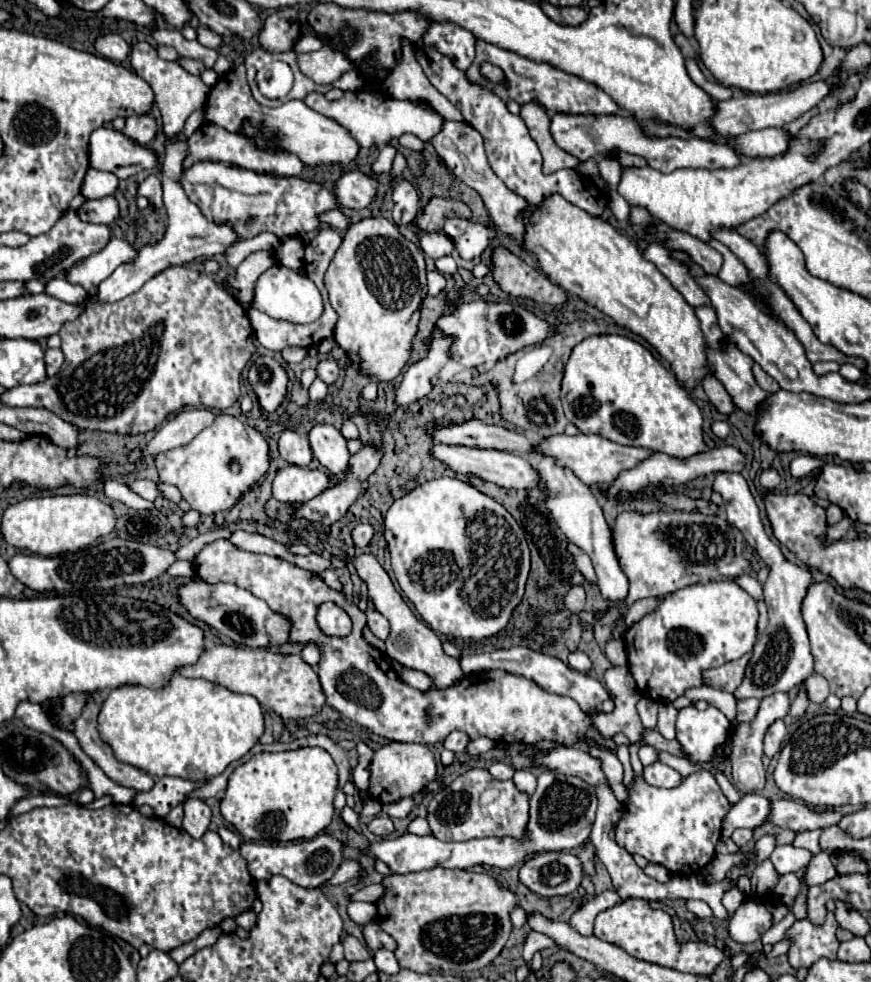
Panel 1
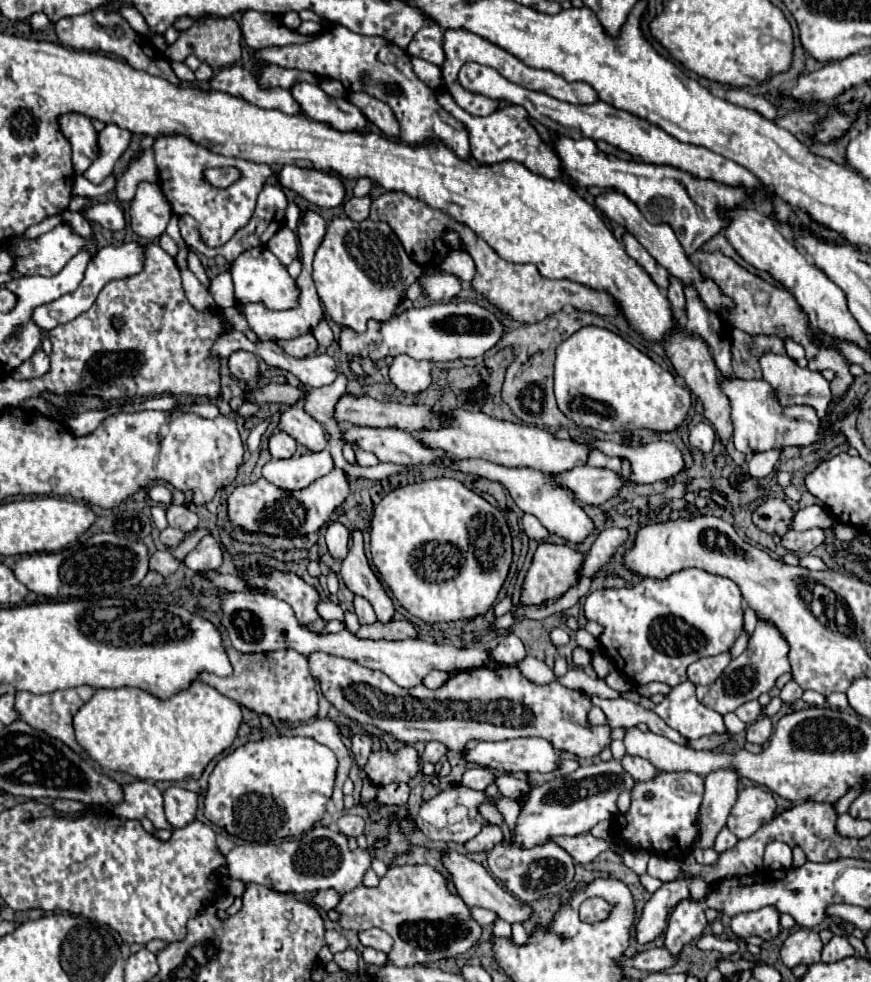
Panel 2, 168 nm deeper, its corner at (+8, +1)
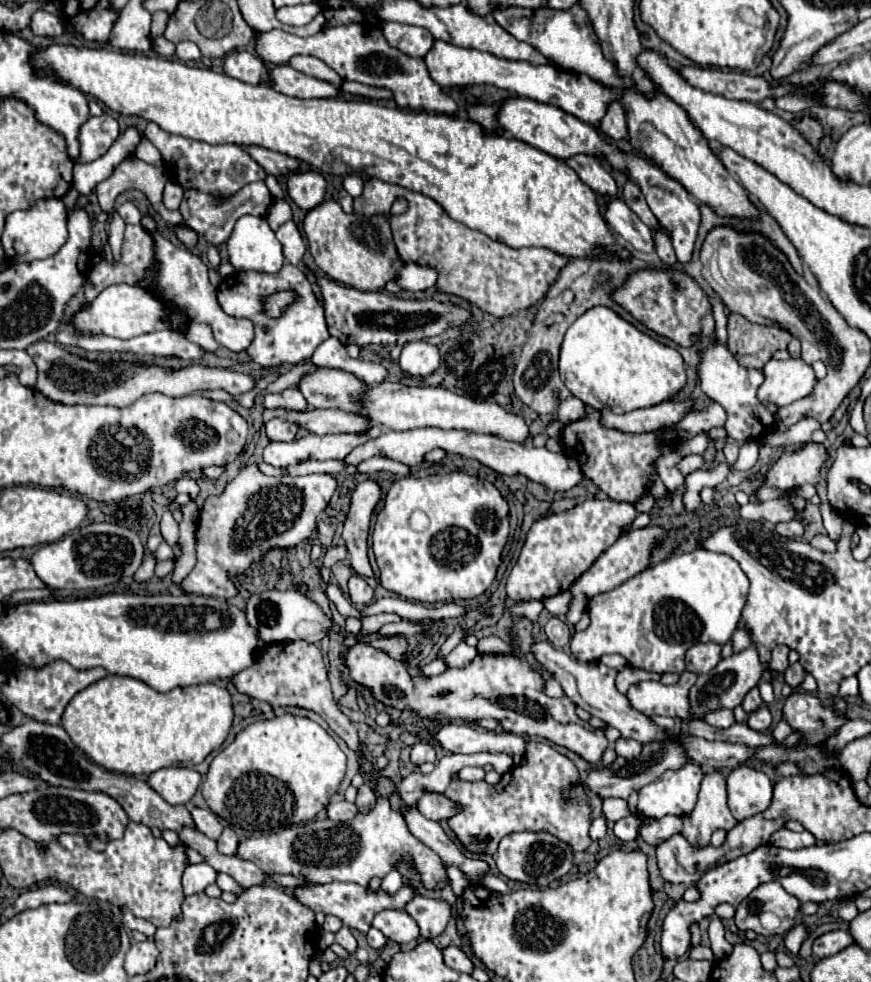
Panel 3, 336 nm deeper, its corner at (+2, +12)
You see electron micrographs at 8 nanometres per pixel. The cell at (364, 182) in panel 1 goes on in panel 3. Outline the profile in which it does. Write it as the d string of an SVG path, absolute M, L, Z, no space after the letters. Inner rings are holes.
M256 145L246 147L246 151L252 155L254 161L258 161L266 169L268 175L280 177L280 175L290 175L290 173L300 171L300 161L290 157L290 155L270 151L270 149L264 149L264 147L256 147Z

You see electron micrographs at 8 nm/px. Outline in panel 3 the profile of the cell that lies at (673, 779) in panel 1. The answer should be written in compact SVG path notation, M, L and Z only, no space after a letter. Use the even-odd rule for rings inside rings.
M620 737L620 739L616 741L614 749L616 749L616 753L618 753L620 757L624 757L624 759L634 759L634 757L638 757L638 753L642 753L642 745L640 745L638 741L626 739L626 737Z

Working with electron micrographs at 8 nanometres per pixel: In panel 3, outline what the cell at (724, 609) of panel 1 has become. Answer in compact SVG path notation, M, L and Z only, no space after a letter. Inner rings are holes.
M694 549L684 555L668 557L656 567L648 567L642 573L626 579L622 585L612 591L600 593L588 601L588 615L592 619L586 631L572 635L572 655L578 661L598 661L606 653L622 655L630 667L654 671L654 673L676 673L680 675L686 667L684 655L696 643L718 643L726 645L734 631L738 629L738 621L742 617L742 609L748 597L748 577L740 569L740 565L724 553L712 553L706 549Z

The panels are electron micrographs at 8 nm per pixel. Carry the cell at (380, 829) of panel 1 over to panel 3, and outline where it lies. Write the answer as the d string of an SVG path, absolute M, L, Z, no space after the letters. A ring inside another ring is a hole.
M334 799L330 805L328 805L328 817L332 821L350 821L358 815L358 809L354 803L348 803L348 801L340 801L340 799Z

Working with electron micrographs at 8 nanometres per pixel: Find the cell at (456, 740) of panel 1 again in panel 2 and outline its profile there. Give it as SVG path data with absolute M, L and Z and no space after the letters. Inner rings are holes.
M428 742L426 748L424 748L424 752L422 752L422 760L438 764L444 754L446 754L446 746L444 744L440 744L440 742Z

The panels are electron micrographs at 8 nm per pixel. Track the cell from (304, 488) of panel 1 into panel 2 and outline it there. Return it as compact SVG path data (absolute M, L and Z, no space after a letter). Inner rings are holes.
M320 450L286 460L270 460L262 468L262 476L284 490L300 490L312 484L312 480L326 476L332 468L334 460L330 452Z

